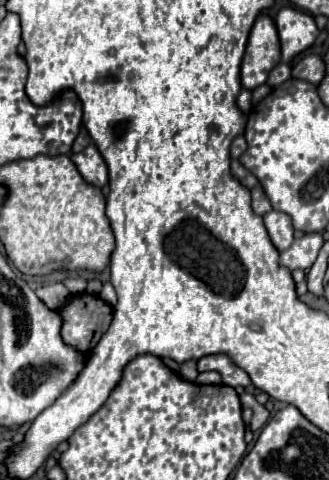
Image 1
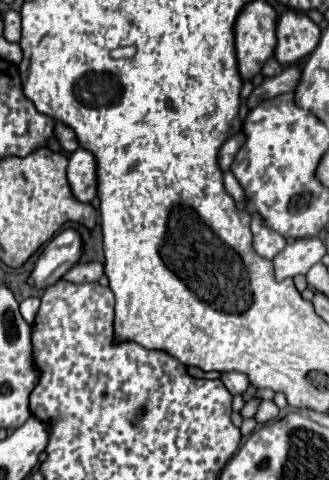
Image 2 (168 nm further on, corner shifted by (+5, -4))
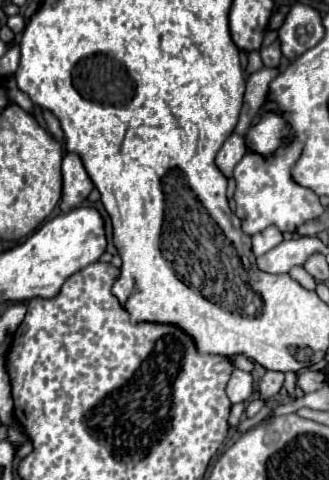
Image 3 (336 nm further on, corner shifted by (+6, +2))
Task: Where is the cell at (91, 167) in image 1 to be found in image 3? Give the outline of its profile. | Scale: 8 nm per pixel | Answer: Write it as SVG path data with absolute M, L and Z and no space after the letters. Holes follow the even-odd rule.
M68 152L64 156L62 162L62 200L60 200L60 208L62 212L72 210L74 206L78 206L80 202L84 202L88 198L88 194L94 190L94 184L80 160L78 154Z

